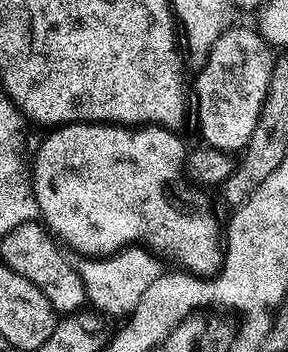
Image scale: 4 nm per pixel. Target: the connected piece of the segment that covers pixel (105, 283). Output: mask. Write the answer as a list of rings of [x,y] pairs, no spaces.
[[[66,245],[60,250],[64,262],[81,278],[88,304],[111,317],[124,318],[133,313],[147,288],[165,272],[160,260],[144,246],[125,246],[108,257],[89,257]]]

